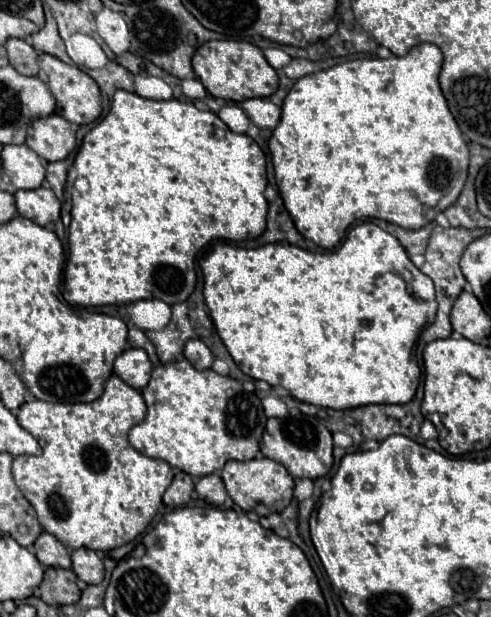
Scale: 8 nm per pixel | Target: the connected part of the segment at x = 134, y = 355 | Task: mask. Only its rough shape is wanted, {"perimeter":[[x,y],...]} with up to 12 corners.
{"perimeter":[[128,348],[114,374],[136,390],[146,388],[152,362],[142,348]]}

